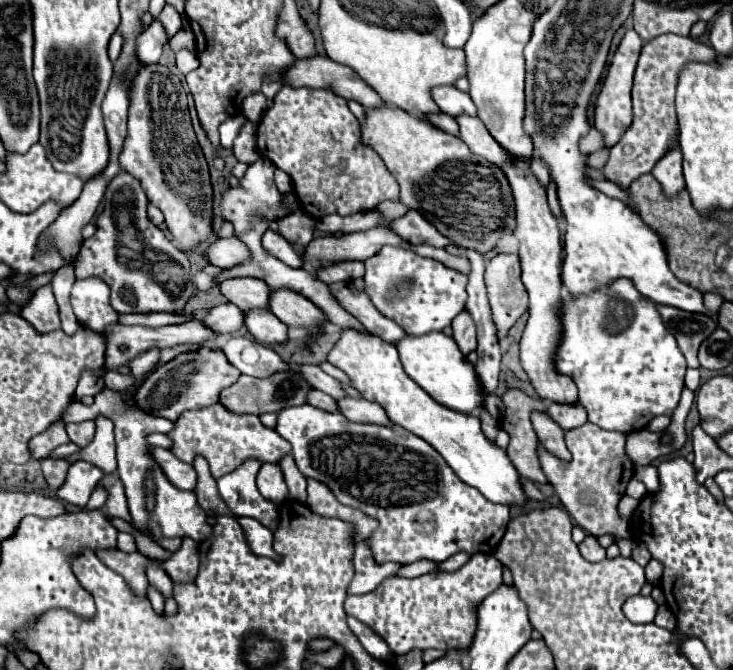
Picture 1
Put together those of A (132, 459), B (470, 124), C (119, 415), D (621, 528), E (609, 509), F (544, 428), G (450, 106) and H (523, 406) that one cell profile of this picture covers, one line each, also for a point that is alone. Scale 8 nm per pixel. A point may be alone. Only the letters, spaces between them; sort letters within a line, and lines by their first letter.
A C
B
D E
F
G
H

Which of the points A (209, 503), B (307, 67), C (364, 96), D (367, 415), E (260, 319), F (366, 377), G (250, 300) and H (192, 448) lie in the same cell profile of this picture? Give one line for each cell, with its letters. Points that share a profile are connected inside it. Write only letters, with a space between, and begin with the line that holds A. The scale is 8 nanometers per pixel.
A
B C
D
E
F
G
H

